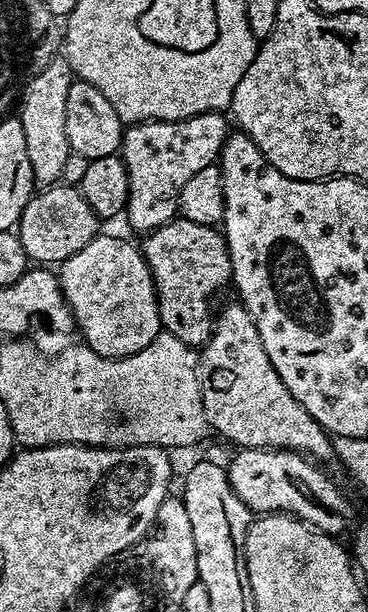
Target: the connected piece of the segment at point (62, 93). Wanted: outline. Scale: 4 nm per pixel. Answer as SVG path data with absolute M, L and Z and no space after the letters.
M57 55L40 74L31 74L32 82L24 89L24 102L20 105L18 117L24 122L32 179L40 187L55 185L61 180L68 154L72 152L66 139L66 95L73 80L74 74L67 60Z

